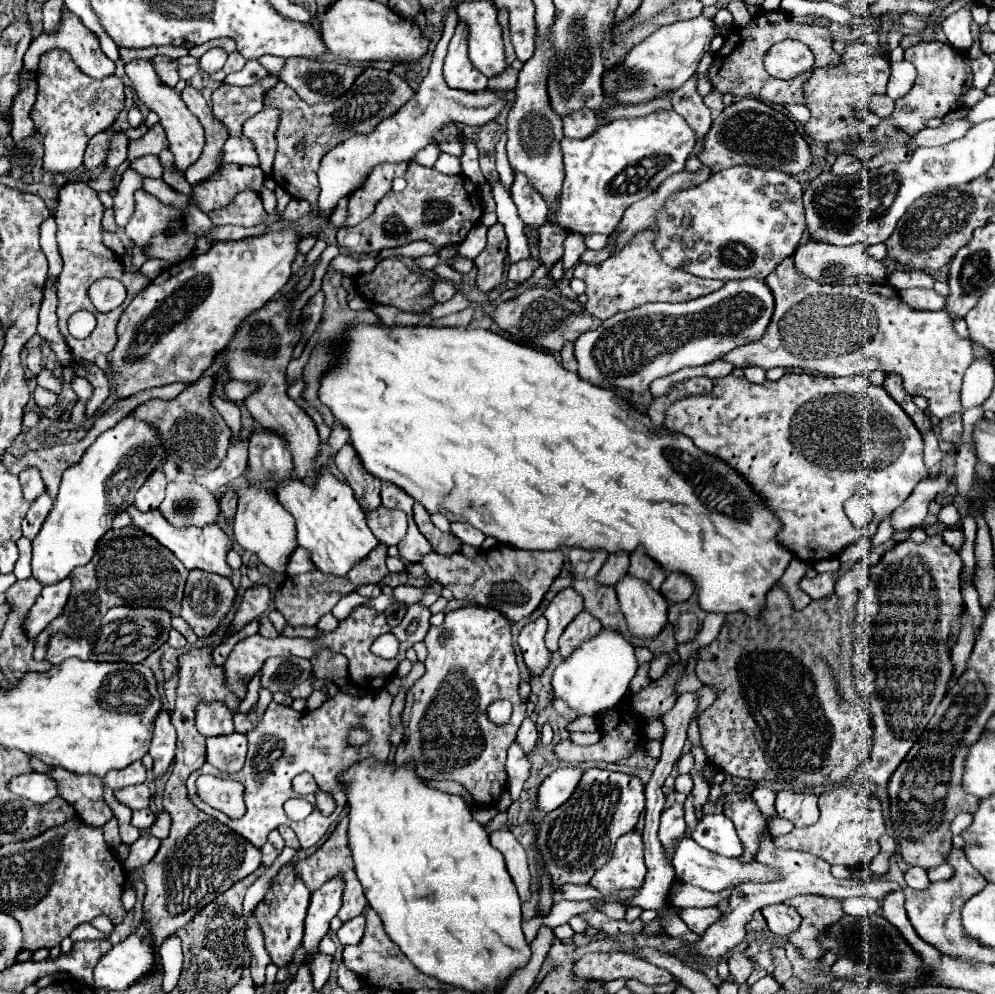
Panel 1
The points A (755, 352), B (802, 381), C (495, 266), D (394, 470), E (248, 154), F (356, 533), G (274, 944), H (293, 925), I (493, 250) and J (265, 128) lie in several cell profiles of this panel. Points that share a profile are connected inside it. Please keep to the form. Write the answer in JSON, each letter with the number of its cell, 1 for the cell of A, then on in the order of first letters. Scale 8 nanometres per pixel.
{"A":1,"B":2,"C":3,"D":4,"E":5,"F":6,"G":7,"H":7,"I":3,"J":8}

